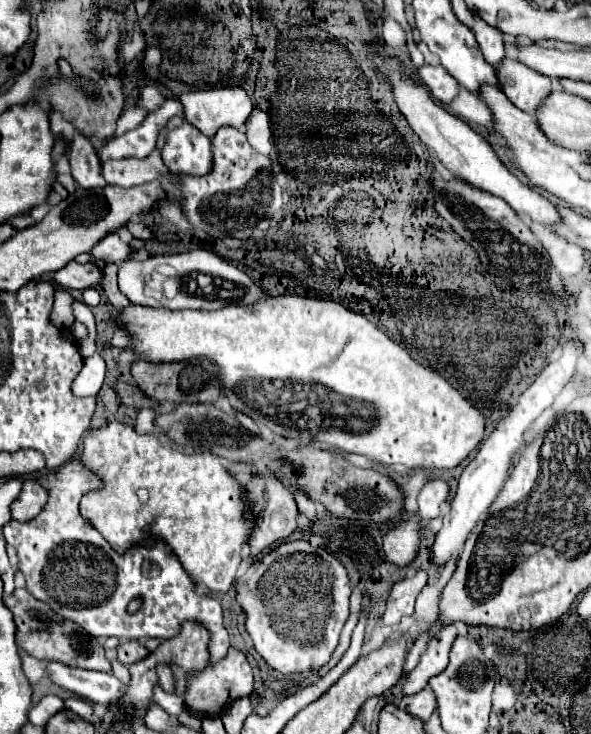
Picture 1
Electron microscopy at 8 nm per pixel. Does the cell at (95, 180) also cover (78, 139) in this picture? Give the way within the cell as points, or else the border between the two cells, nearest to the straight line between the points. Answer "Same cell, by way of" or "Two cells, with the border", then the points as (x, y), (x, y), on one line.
Same cell, by way of (85, 182), (78, 159)

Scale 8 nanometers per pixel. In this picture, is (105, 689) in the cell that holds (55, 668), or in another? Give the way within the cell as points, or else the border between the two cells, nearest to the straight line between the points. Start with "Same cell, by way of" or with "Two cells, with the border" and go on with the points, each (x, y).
Same cell, by way of (84, 688)

